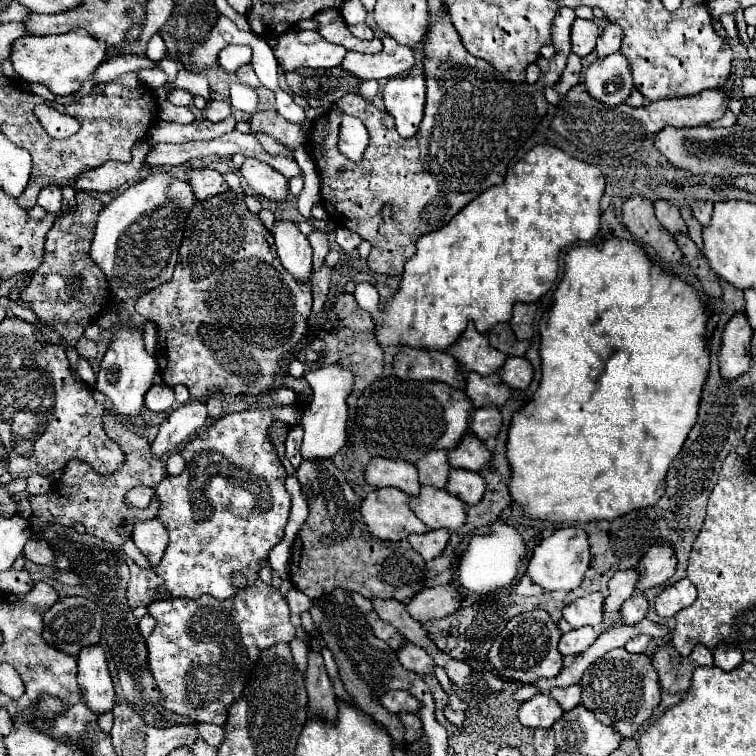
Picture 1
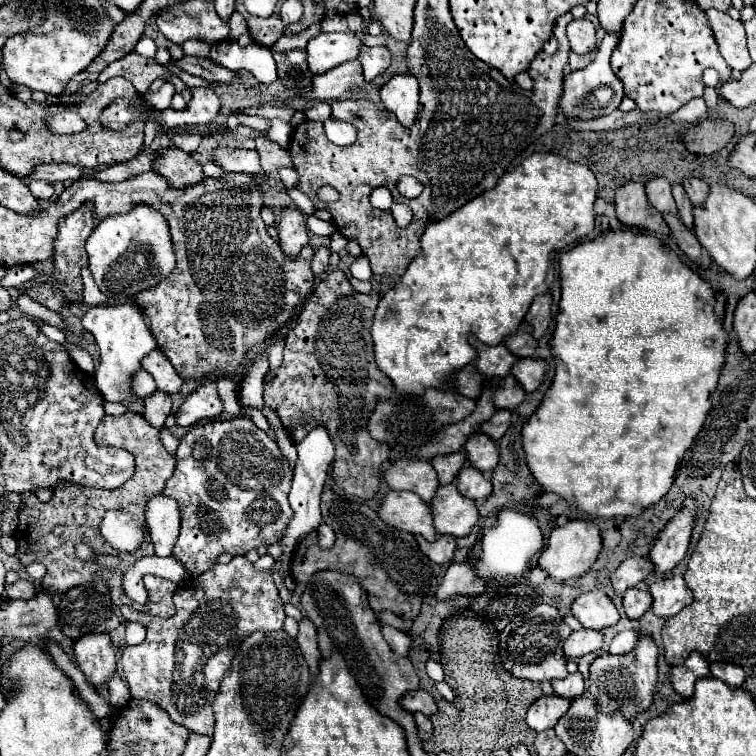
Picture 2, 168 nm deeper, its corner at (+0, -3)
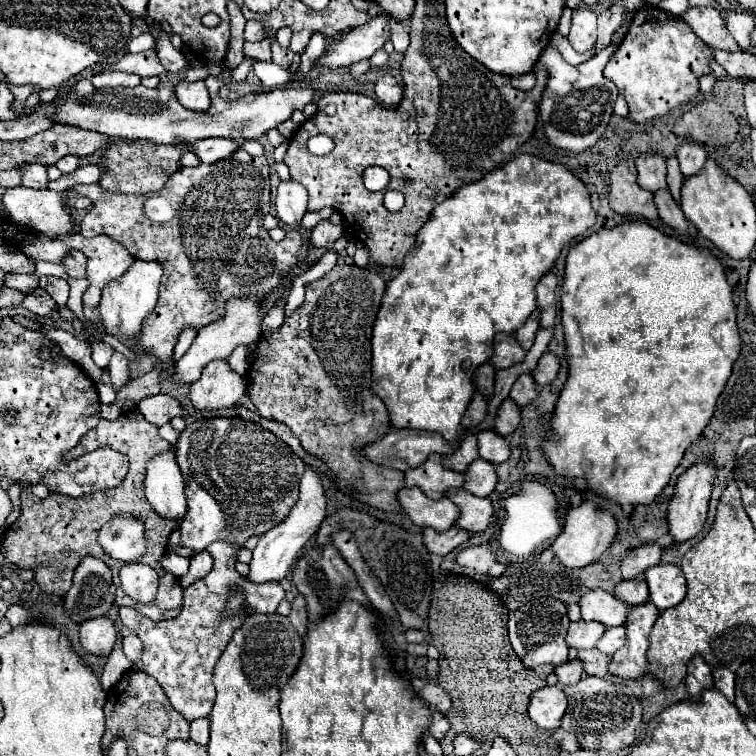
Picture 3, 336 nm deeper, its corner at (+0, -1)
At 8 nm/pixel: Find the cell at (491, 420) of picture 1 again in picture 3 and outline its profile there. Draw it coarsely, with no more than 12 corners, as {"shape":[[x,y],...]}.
{"shape":[[505,399],[495,415],[495,431],[503,437],[521,421],[521,409]]}

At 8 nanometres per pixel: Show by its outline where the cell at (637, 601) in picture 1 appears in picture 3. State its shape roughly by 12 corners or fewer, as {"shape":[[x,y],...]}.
{"shape":[[627,579],[615,585],[613,595],[627,605],[649,599],[643,579]]}

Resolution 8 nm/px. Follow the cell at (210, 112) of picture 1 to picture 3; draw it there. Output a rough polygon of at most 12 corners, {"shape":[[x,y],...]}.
{"shape":[[179,81],[179,103],[193,111],[209,109],[205,81]]}

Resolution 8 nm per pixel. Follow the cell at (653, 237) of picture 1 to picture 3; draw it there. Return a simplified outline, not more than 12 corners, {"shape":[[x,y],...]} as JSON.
{"shape":[[631,159],[611,169],[615,213],[657,219],[653,193]]}

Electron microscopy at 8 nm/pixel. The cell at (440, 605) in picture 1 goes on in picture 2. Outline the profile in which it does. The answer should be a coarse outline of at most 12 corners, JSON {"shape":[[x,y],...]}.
{"shape":[[453,563],[435,593],[451,601],[483,593],[485,581],[469,563]]}

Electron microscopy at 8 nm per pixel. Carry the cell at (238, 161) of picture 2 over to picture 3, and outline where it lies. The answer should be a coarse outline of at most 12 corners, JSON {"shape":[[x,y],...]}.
{"shape":[[201,139],[193,153],[201,163],[225,159],[237,143],[229,139]]}

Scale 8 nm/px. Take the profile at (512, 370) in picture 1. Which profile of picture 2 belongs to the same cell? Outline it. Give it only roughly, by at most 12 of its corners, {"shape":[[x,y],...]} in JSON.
{"shape":[[519,359],[511,375],[527,393],[535,391],[547,373],[543,359]]}

